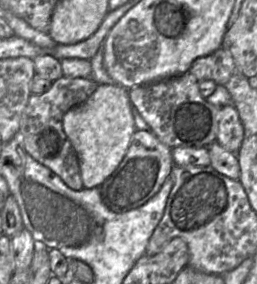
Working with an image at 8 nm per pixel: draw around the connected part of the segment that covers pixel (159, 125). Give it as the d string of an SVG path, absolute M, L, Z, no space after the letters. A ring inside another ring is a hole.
M186 72L128 89L133 108L148 124L150 131L170 148L207 147L216 141L222 106L209 103L201 95L198 83L193 74Z

